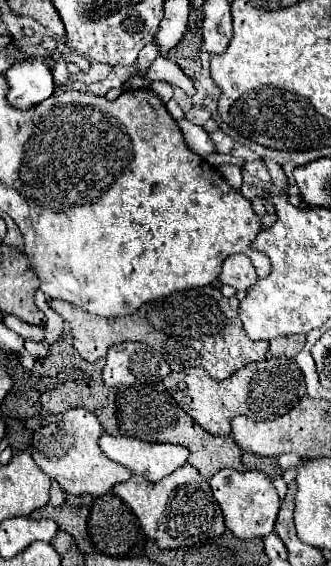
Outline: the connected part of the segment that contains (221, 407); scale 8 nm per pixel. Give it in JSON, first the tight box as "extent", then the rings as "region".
{"extent":[163,334,305,434],"region":[[[303,334],[273,338],[271,348],[267,352],[267,358],[263,362],[245,364],[239,368],[231,378],[225,380],[213,380],[205,368],[189,368],[181,372],[171,372],[165,376],[163,384],[167,392],[173,396],[173,400],[209,434],[229,434],[229,420],[233,416],[249,416],[255,420],[273,420],[277,416],[283,416],[293,408],[295,402],[299,402],[305,396],[305,380],[295,364],[297,352],[305,346]]]}

